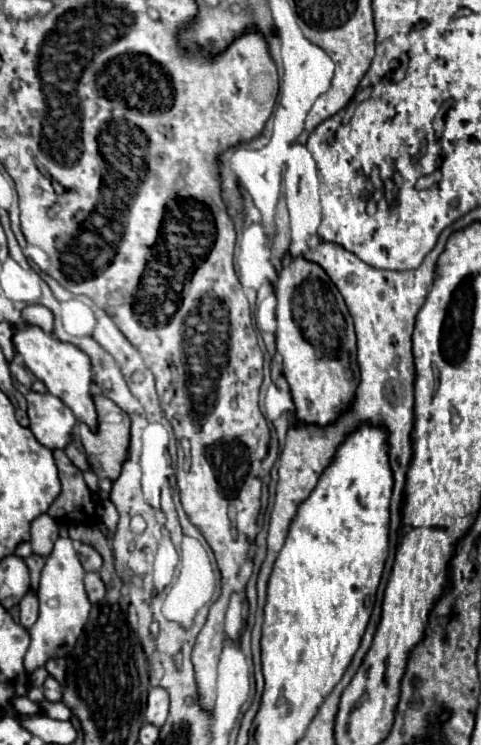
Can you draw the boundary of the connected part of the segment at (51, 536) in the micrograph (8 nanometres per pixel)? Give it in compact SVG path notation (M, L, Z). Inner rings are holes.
M48 513L38 515L30 523L30 543L32 543L34 553L48 555L48 551L52 551L52 543L56 539L58 539L58 525Z

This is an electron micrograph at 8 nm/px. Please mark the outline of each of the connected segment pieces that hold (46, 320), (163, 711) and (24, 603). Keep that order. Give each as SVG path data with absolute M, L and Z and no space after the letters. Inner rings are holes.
M28 305L28 307L22 311L22 319L24 319L28 325L40 327L44 333L50 333L52 327L54 327L52 311L46 309L44 305Z
M152 687L150 693L148 693L148 707L146 707L146 721L156 725L156 727L162 727L166 717L168 717L168 703L170 703L170 697L166 693L166 689L162 687Z
M28 591L20 601L20 623L30 629L38 619L38 597L34 591Z

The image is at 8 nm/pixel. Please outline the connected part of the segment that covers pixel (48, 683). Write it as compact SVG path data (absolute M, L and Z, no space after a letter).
M48 677L48 679L44 681L42 689L44 689L44 697L46 697L48 701L60 701L62 687L60 687L60 683L58 683L54 677Z

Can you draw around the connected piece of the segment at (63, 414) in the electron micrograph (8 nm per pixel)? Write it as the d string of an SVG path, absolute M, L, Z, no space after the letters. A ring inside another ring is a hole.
M30 391L26 401L34 437L48 449L64 449L72 439L72 427L76 423L72 411L50 393Z

